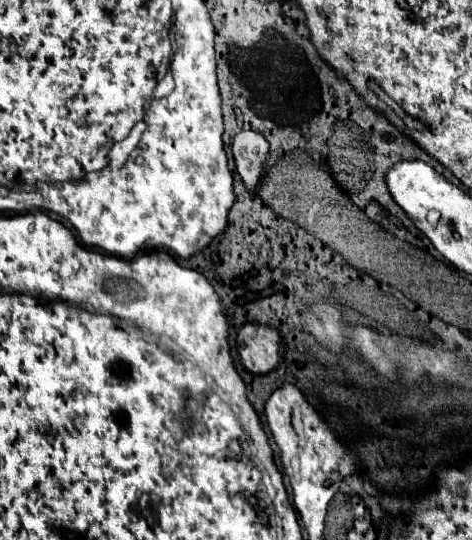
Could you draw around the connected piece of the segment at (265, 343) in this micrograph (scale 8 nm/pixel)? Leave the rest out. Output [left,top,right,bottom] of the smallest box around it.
[237,324,281,374]

